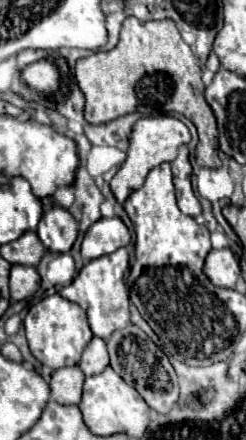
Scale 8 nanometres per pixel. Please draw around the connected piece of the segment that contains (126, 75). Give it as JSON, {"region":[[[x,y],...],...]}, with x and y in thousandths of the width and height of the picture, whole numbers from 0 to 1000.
{"region":[[[512,41],[488,73],[488,95],[447,118],[390,118],[358,132],[333,132],[309,141],[309,182],[325,205],[350,218],[350,245],[341,268],[366,282],[423,282],[480,264],[528,259],[528,255],[577,255],[593,264],[650,264],[683,255],[748,259],[789,277],[805,291],[813,323],[797,332],[797,373],[837,382],[886,382],[902,368],[886,359],[886,295],[878,295],[878,268],[846,232],[829,227],[829,186],[821,186],[821,159],[805,150],[805,132],[780,118],[780,109],[740,91],[715,55],[699,45],[626,45],[626,50],[569,50],[561,41]]]}

